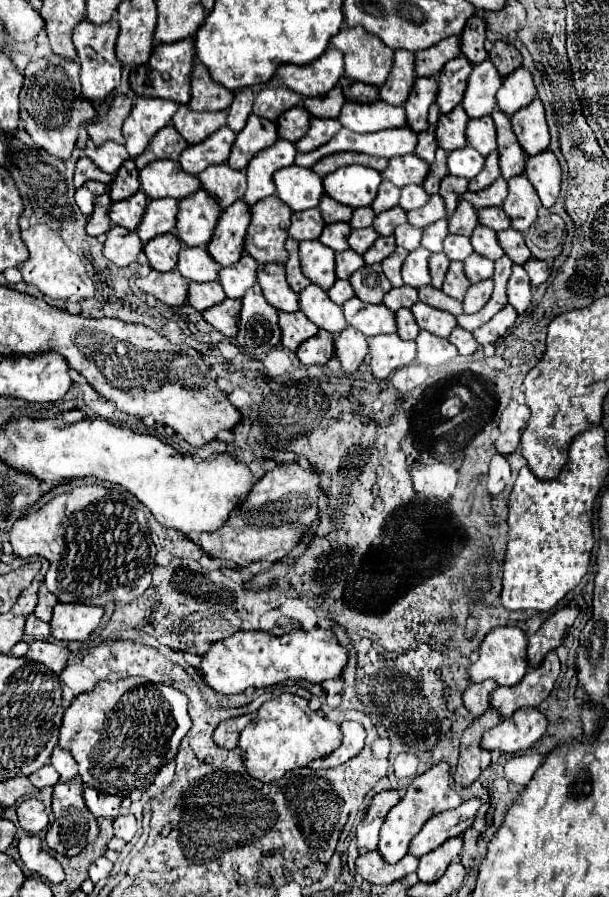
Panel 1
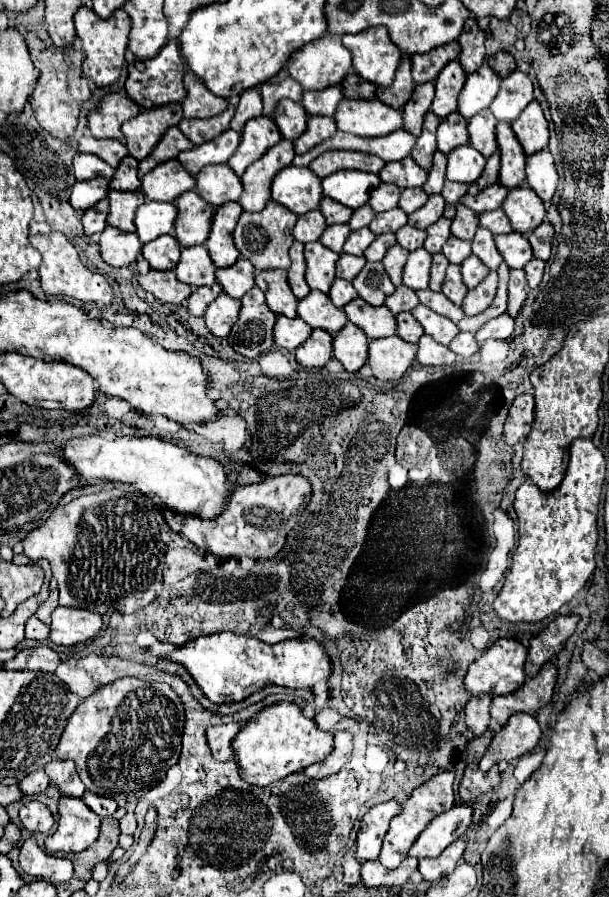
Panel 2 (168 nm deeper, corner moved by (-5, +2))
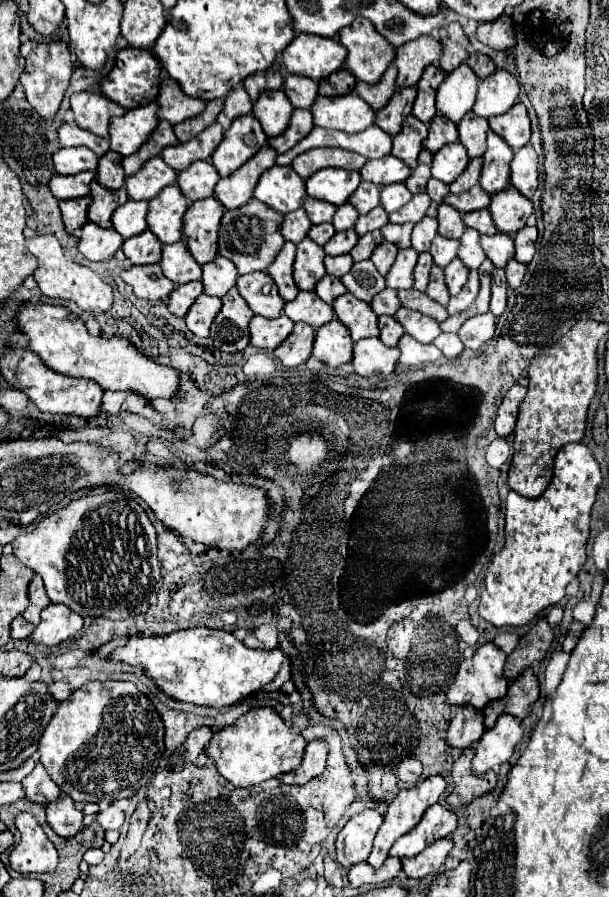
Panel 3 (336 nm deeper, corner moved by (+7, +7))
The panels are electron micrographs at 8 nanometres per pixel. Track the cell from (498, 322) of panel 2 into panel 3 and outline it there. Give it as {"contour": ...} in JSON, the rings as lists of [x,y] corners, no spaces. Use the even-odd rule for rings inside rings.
{"contour":[[[491,312],[469,318],[459,330],[459,338],[469,350],[479,350],[493,336],[495,336],[495,316]]]}

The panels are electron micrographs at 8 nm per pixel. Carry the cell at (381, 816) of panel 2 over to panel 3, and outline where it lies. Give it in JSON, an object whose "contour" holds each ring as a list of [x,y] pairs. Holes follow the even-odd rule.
{"contour":[[[363,810],[353,816],[337,836],[337,862],[343,868],[365,862],[371,852],[373,836],[377,834],[381,824],[383,816],[377,810]]]}

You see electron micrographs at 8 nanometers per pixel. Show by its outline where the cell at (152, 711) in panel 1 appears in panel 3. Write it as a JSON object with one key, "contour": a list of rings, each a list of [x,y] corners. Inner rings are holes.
{"contour":[[[95,680],[75,690],[67,700],[57,706],[53,718],[39,738],[39,762],[45,766],[47,774],[61,788],[61,792],[71,796],[73,802],[97,804],[103,796],[111,796],[113,800],[131,798],[137,790],[153,780],[159,760],[165,752],[163,736],[165,728],[159,714],[155,712],[155,706],[145,694],[137,690],[133,682]]]}

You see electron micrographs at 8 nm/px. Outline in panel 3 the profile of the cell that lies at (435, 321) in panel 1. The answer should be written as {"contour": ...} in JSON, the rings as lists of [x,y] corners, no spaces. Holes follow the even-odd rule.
{"contour":[[[399,308],[395,314],[395,320],[405,328],[407,334],[411,334],[415,340],[425,344],[431,344],[441,334],[439,324],[433,318],[407,308]]]}

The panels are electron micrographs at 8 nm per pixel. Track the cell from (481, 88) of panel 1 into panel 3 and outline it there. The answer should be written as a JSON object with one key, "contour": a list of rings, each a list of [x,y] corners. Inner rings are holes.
{"contour":[[[463,62],[441,82],[437,90],[437,112],[457,124],[473,108],[477,86],[475,72]]]}

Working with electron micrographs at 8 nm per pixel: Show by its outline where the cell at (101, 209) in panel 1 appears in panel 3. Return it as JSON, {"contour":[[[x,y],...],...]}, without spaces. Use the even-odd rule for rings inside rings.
{"contour":[[[83,196],[83,198],[75,198],[75,200],[63,200],[61,202],[61,216],[63,216],[63,222],[65,222],[65,230],[69,234],[73,234],[75,230],[83,228],[85,222],[87,222],[87,208],[91,204],[91,198],[89,196]]]}

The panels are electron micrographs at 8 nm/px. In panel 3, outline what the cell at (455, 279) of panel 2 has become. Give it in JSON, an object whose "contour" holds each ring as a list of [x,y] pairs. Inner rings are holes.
{"contour":[[[439,266],[431,268],[431,280],[429,280],[429,286],[427,286],[427,294],[429,294],[429,298],[439,302],[441,306],[447,306],[447,302],[449,302],[449,290],[445,286],[443,268],[439,268]]]}

